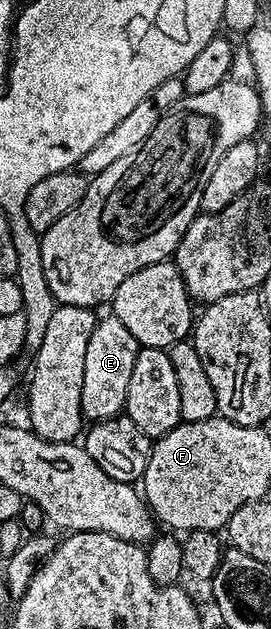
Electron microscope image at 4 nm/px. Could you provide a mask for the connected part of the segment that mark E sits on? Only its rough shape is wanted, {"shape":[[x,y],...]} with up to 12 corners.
{"shape":[[100,316],[85,347],[88,422],[126,410],[141,348],[125,323]]}

